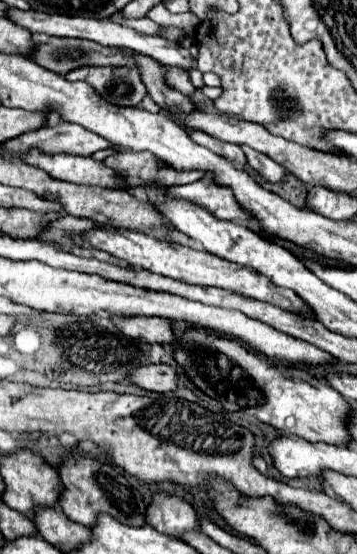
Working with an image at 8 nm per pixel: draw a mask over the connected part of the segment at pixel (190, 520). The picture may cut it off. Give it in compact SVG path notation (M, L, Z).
M165 491L153 493L147 503L147 523L171 537L179 537L183 531L193 531L199 527L195 509L181 497Z

